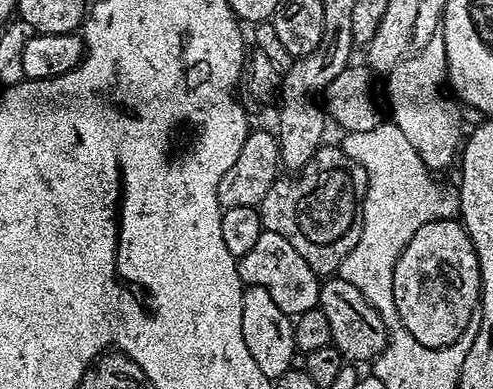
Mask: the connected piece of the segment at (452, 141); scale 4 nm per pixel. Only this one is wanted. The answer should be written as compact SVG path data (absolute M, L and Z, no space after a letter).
M442 36L431 38L429 44L425 44L425 48L418 54L412 54L397 63L385 78L387 102L391 105L390 121L394 122L397 128L401 128L409 144L413 144L417 156L421 156L423 163L432 172L445 169L454 158L456 161L461 150L459 129L463 126L464 111L439 91L439 85L442 82L444 85L448 78L449 59Z

